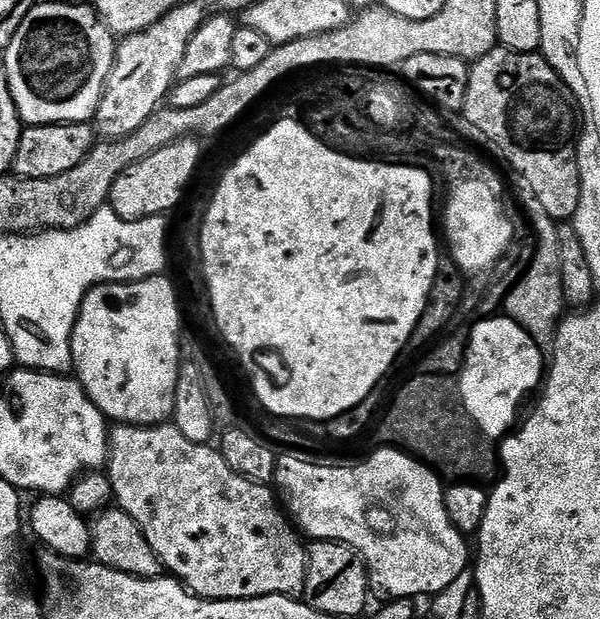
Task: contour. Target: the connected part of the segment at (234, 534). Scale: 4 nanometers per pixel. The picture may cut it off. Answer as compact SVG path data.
M117 425L109 432L107 474L111 481L116 506L120 510L126 511L139 525L139 529L143 533L143 537L147 537L151 549L155 549L162 568L172 578L180 579L193 594L200 595L203 599L254 599L264 595L291 595L297 597L304 592L307 547L304 542L301 544L302 536L298 534L294 524L287 518L286 512L279 506L278 496L266 484L252 483L236 475L227 465L227 461L223 461L221 452L216 446L209 443L187 441L187 437L183 437L183 433L179 433L179 429L172 425L154 425L152 427Z

